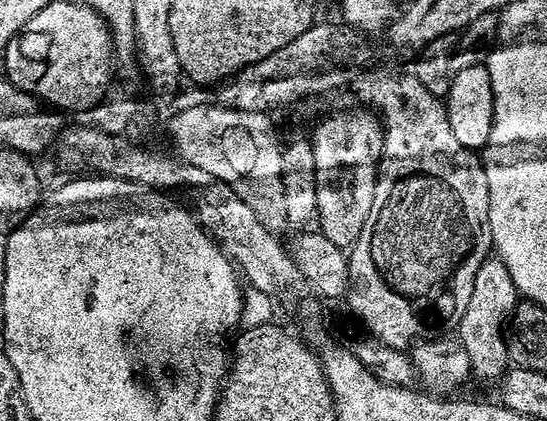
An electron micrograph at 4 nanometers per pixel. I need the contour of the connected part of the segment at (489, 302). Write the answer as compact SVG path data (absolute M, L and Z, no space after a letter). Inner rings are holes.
M488 255L477 267L477 276L473 278L473 295L469 295L469 303L465 311L459 314L459 335L457 341L468 355L471 377L479 381L498 382L509 368L507 356L507 339L505 326L515 312L519 292L515 289L509 269L498 255Z

